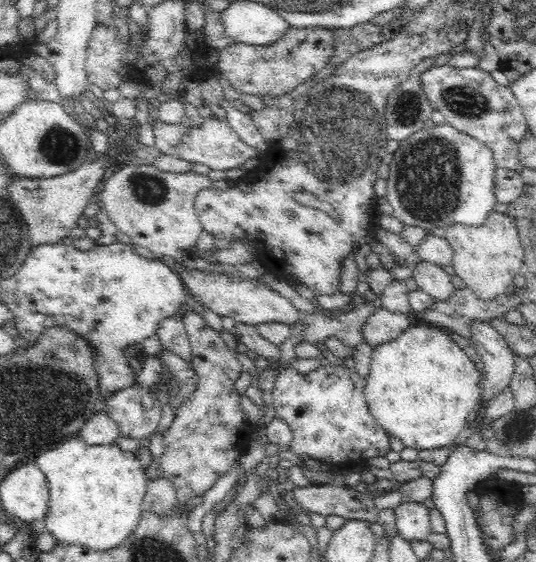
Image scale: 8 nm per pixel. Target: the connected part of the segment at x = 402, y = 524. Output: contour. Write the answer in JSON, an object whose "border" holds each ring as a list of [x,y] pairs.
{"border":[[[403,501],[395,509],[396,527],[399,535],[407,542],[426,540],[429,534],[434,533],[431,527],[429,508],[415,501]]]}

